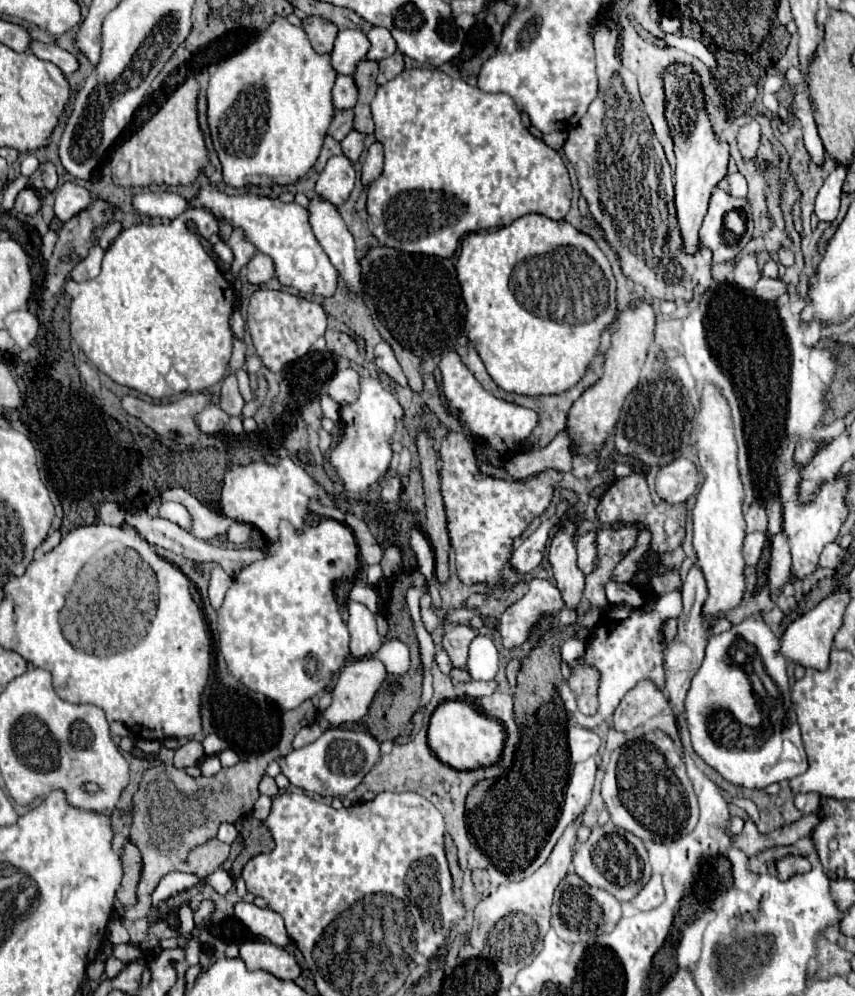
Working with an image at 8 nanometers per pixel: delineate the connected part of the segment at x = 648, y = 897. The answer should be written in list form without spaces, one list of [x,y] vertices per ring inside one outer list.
[[[654,874],[648,884],[630,900],[630,904],[636,908],[636,910],[642,910],[642,912],[648,912],[652,908],[656,908],[658,904],[662,904],[664,900],[664,888],[662,888],[662,880],[658,874]]]

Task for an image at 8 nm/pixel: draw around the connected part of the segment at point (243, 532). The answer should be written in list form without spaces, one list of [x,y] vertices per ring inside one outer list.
[[[234,522],[228,530],[228,538],[248,538],[250,534],[250,524],[246,522]]]

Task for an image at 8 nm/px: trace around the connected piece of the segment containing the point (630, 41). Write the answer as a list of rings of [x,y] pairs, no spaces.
[[[622,32],[620,34],[620,60],[622,64],[632,70],[636,76],[638,76],[638,84],[640,84],[640,96],[642,96],[642,102],[646,106],[646,112],[654,124],[654,132],[656,132],[656,138],[660,140],[660,144],[664,146],[664,140],[672,144],[672,136],[670,136],[670,128],[666,124],[666,102],[664,102],[664,80],[662,80],[662,72],[668,68],[668,66],[690,66],[694,74],[700,76],[700,86],[702,86],[702,92],[704,92],[704,104],[706,104],[706,112],[710,116],[710,122],[712,126],[716,126],[718,130],[718,136],[722,136],[724,140],[728,140],[728,134],[720,134],[720,126],[722,122],[726,120],[720,120],[720,104],[722,100],[720,98],[714,98],[714,88],[712,88],[712,76],[710,76],[710,70],[704,62],[700,62],[698,58],[682,52],[682,50],[676,50],[676,48],[668,48],[668,46],[656,46],[656,44],[650,44],[648,40],[644,40],[638,32]]]

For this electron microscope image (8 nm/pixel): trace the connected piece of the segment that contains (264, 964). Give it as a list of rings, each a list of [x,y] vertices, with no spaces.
[[[244,942],[240,944],[240,958],[248,970],[266,970],[282,980],[296,980],[300,976],[294,956],[272,942]]]

